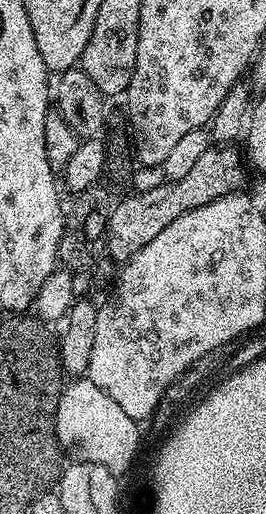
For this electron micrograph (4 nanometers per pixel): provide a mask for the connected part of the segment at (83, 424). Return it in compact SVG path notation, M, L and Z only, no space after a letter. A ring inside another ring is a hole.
M87 377L69 382L60 392L56 414L58 441L65 452L73 451L77 460L121 473L136 459L136 450L140 447L140 427L137 420L126 417L126 412Z

